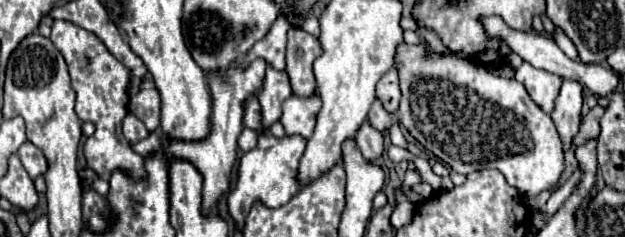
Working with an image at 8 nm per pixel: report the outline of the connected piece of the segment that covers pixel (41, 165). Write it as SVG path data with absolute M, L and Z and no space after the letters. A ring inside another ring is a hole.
M24 142L18 150L18 156L20 156L20 162L22 166L26 168L26 172L36 178L40 174L44 174L48 170L48 164L46 164L46 158L42 154L40 148L36 148L32 142Z

